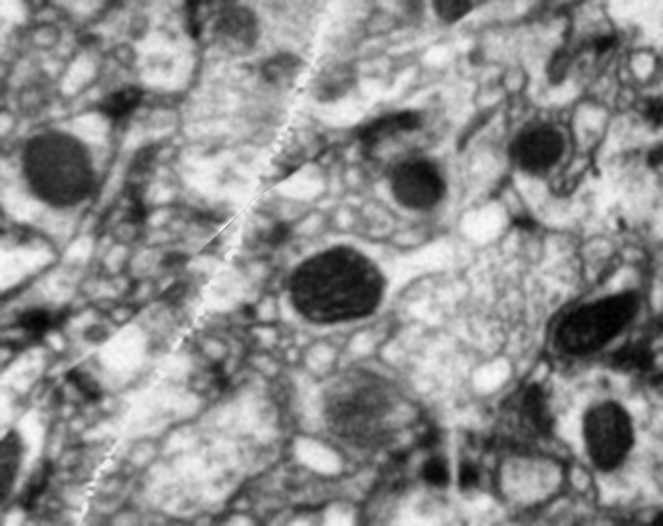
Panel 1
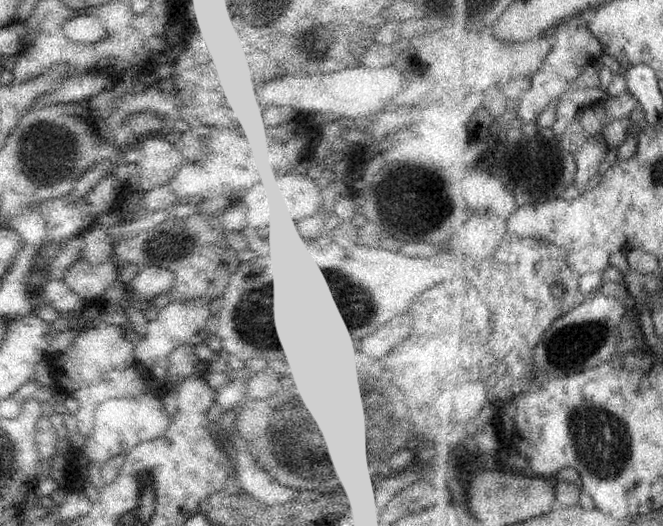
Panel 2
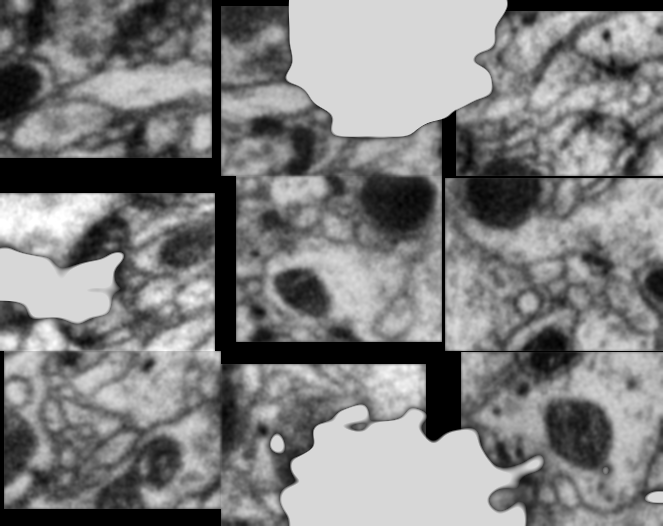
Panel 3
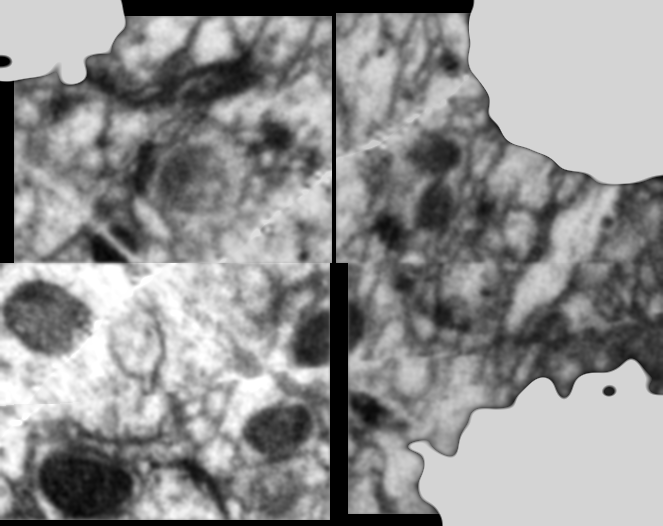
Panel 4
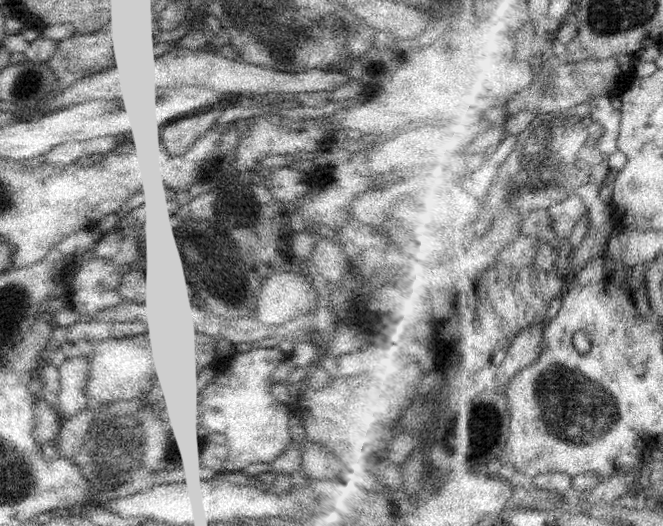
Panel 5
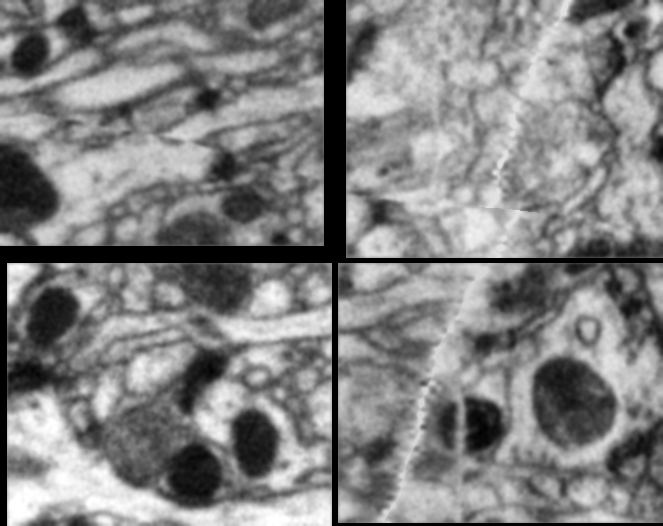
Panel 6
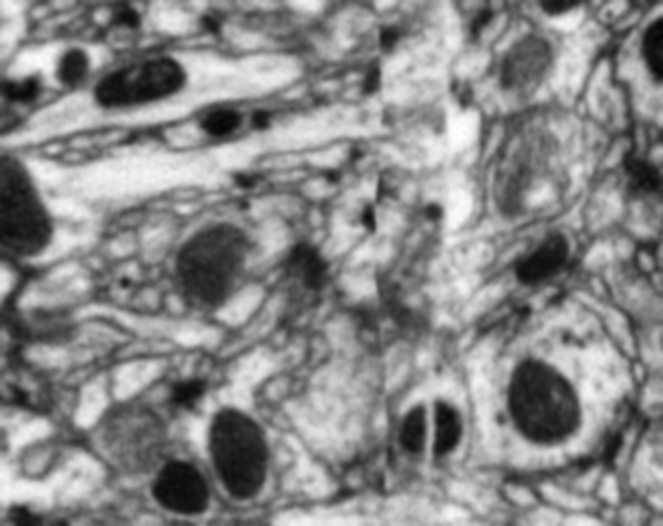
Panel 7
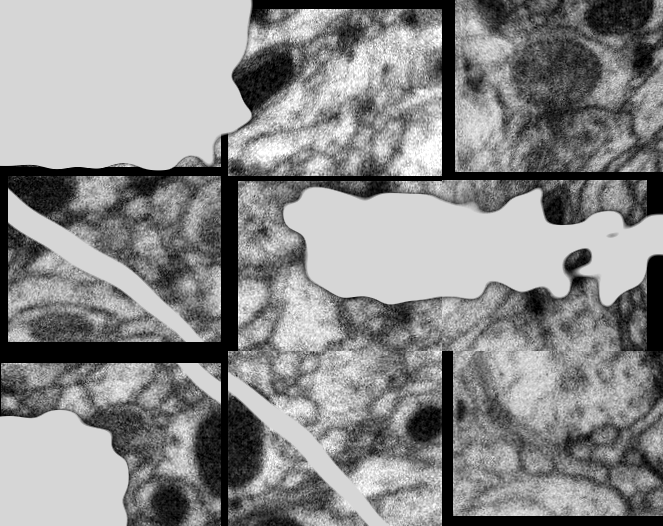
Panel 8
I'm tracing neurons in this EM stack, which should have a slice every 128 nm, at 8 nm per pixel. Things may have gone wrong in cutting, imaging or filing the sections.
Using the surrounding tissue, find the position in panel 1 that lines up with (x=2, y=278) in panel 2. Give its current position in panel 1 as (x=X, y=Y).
(x=15, y=289)

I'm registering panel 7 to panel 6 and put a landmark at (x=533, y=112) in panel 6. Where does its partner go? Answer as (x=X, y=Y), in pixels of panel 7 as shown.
(x=527, y=115)

